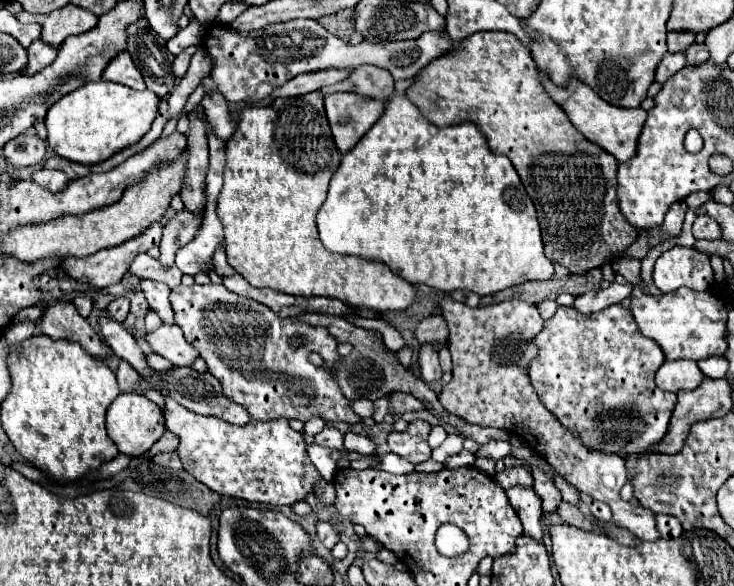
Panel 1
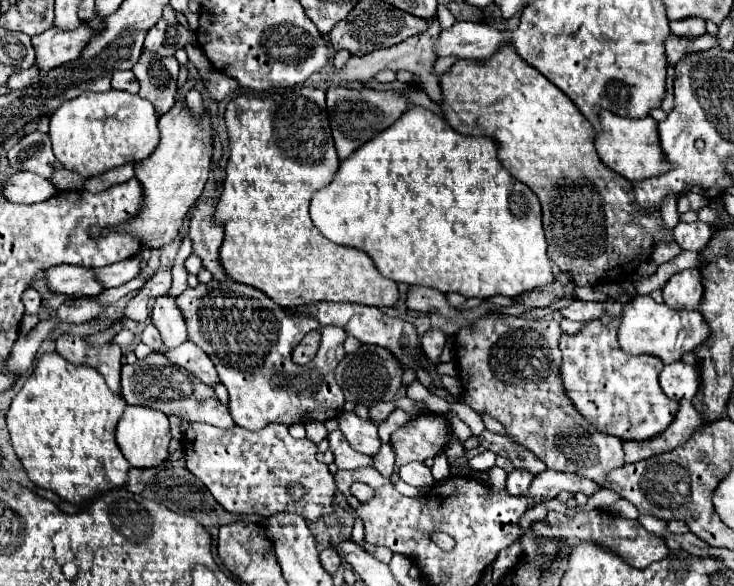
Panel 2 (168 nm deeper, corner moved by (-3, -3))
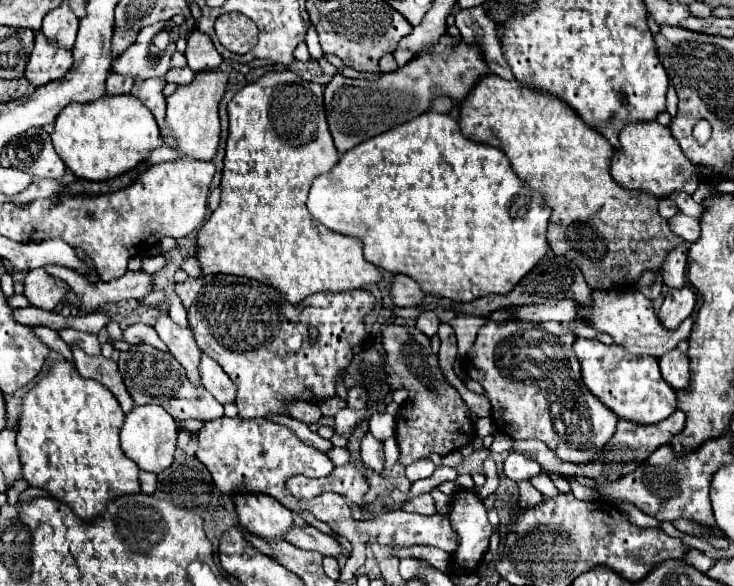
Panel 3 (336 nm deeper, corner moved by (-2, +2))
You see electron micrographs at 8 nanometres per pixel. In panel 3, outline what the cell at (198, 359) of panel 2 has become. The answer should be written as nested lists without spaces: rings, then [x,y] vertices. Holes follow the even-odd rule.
[[[202,353],[202,357],[200,357],[198,371],[200,371],[202,385],[216,397],[216,401],[220,401],[220,403],[234,401],[234,397],[236,397],[234,383],[226,377],[222,367],[214,359],[210,359],[206,353]]]

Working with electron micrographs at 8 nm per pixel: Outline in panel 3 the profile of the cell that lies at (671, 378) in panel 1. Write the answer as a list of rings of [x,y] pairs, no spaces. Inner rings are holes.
[[[678,349],[666,353],[660,357],[660,371],[664,381],[674,389],[686,389],[690,385],[690,367],[688,367],[688,357],[680,353]]]

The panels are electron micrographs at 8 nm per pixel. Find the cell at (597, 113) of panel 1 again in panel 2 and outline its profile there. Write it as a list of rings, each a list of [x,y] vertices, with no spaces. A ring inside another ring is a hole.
[[[603,110],[603,112],[599,112],[599,118],[601,118],[603,128],[595,140],[595,148],[605,166],[619,172],[629,182],[653,178],[655,174],[663,174],[669,170],[667,162],[663,162],[663,150],[659,146],[657,122],[651,116],[631,120],[631,118],[621,118],[621,116],[615,116],[615,114]]]

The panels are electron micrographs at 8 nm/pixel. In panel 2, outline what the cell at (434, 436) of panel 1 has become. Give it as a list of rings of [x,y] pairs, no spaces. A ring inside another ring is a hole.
[[[443,452],[435,458],[435,462],[433,462],[431,470],[433,470],[433,478],[435,478],[435,482],[433,482],[433,484],[445,482],[445,480],[451,476],[451,472],[449,472],[449,464],[447,464],[447,458],[445,458],[445,454],[443,454]]]

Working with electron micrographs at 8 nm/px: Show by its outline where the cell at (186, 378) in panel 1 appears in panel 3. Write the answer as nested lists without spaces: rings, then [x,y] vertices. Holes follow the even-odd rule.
[[[130,345],[128,351],[120,353],[118,367],[126,389],[136,405],[160,405],[176,419],[212,421],[224,415],[224,407],[212,397],[212,393],[208,389],[202,389],[200,385],[194,385],[186,377],[182,365],[168,351],[158,351],[150,345]]]

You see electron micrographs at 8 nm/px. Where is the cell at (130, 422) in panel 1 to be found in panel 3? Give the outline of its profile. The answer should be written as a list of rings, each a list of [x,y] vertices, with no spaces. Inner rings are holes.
[[[136,405],[126,415],[122,431],[120,431],[120,443],[126,457],[130,457],[140,469],[152,471],[152,473],[160,473],[162,469],[172,465],[176,437],[178,437],[178,427],[176,427],[174,417],[170,417],[170,413],[166,413],[158,405],[144,405],[144,407]]]

